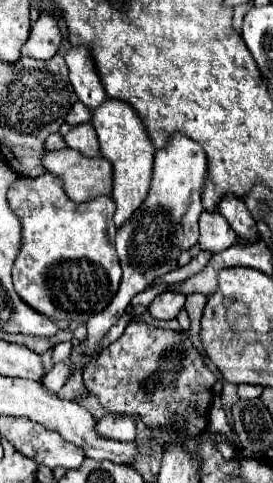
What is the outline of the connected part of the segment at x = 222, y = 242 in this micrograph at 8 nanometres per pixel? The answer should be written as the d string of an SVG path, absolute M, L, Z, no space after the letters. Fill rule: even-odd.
M202 211L200 215L200 249L206 253L218 253L236 243L236 233L220 213Z

